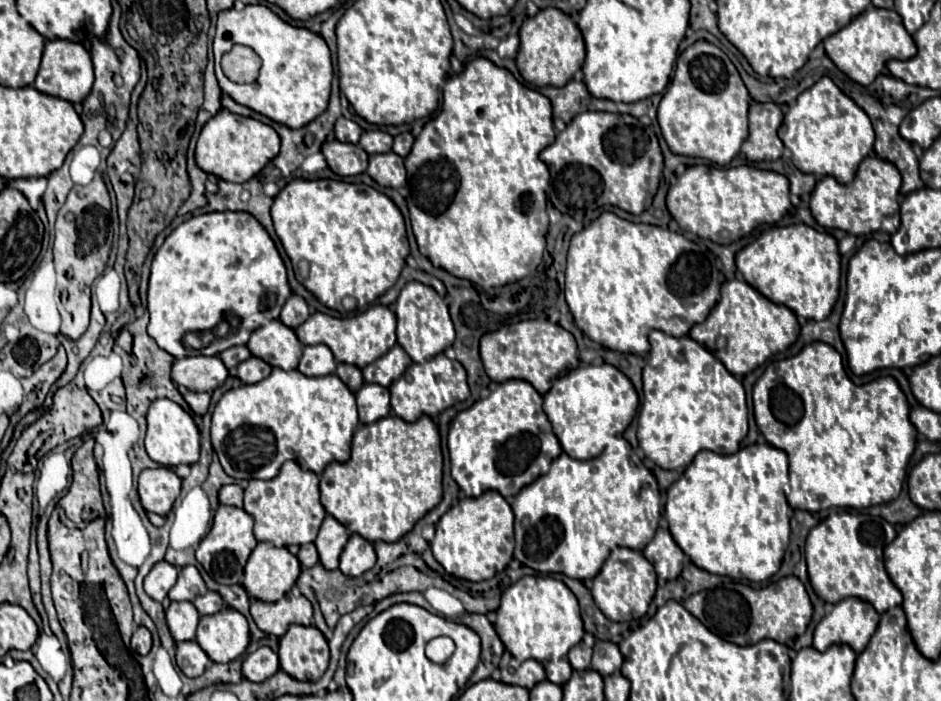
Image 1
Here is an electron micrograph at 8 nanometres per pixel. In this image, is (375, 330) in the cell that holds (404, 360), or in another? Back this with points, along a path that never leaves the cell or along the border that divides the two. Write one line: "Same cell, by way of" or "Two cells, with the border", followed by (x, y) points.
Two cells, with the border (362, 370), (366, 365), (385, 355), (397, 344)

